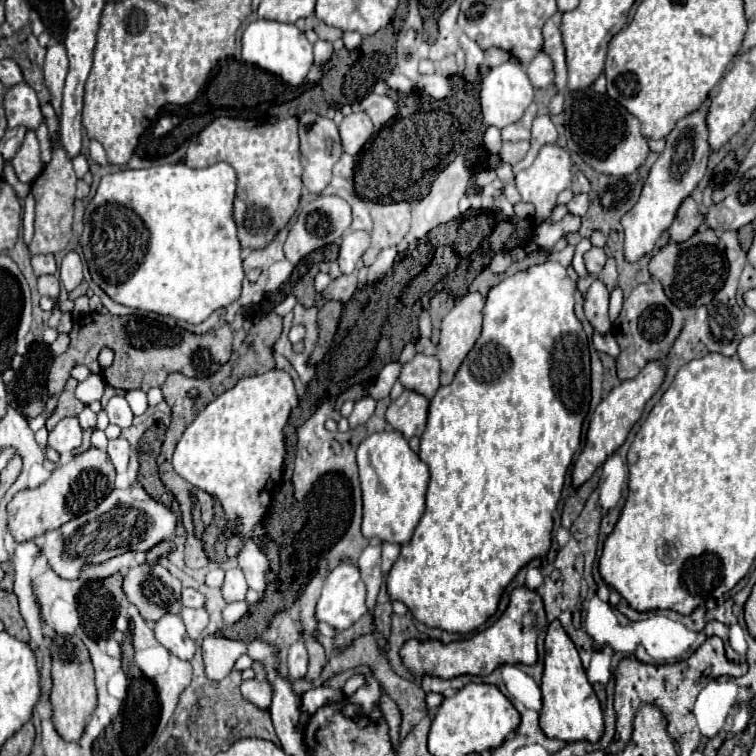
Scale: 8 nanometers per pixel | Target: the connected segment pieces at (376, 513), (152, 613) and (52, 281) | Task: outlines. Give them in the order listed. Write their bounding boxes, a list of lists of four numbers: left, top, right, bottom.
[[357,431,429,545],[123,563,181,621],[37,275,59,301]]

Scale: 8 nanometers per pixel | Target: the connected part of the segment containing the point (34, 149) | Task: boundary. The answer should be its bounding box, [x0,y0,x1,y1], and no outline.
[11,131,43,183]

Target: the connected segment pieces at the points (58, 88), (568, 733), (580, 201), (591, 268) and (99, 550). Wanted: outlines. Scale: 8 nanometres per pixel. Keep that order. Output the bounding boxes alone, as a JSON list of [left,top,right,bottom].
[[45,43,67,117],[539,621,603,741],[567,193,589,217],[585,247,607,275],[39,485,177,579]]

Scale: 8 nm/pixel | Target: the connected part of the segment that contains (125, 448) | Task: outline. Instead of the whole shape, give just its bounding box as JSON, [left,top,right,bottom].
[107,437,131,473]

